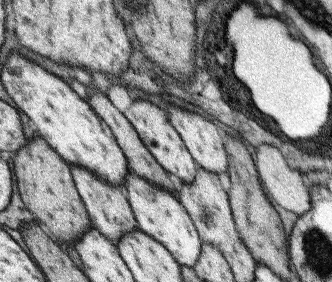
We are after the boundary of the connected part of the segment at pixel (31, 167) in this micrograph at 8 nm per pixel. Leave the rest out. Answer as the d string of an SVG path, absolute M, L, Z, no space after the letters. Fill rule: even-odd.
M39 135L23 149L26 149L26 153L16 157L16 173L20 175L18 183L24 203L40 219L40 225L50 225L50 231L58 239L77 243L89 231L91 223L73 176L72 165Z

